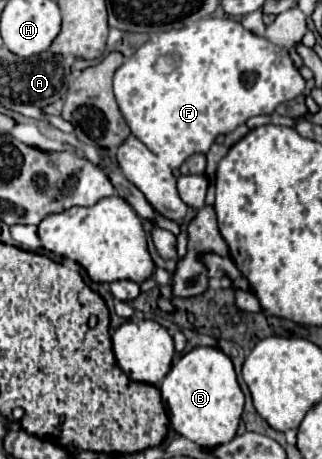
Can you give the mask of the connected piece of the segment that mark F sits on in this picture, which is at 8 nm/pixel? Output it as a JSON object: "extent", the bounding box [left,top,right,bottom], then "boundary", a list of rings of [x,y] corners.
{"extent":[114,19,306,169],"boundary":[[[200,19],[184,29],[160,33],[158,41],[146,41],[114,75],[114,95],[132,135],[172,169],[194,153],[208,153],[218,135],[234,131],[256,115],[272,115],[278,105],[304,93],[306,81],[294,67],[286,49],[258,37],[232,19]]]}

